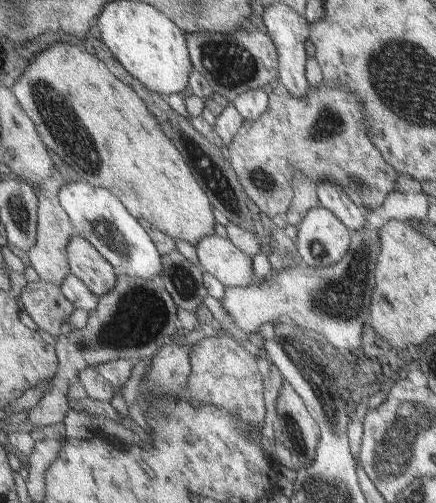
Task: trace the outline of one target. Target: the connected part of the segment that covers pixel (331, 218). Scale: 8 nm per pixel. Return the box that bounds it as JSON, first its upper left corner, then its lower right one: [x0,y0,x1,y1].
[296,207,350,268]

